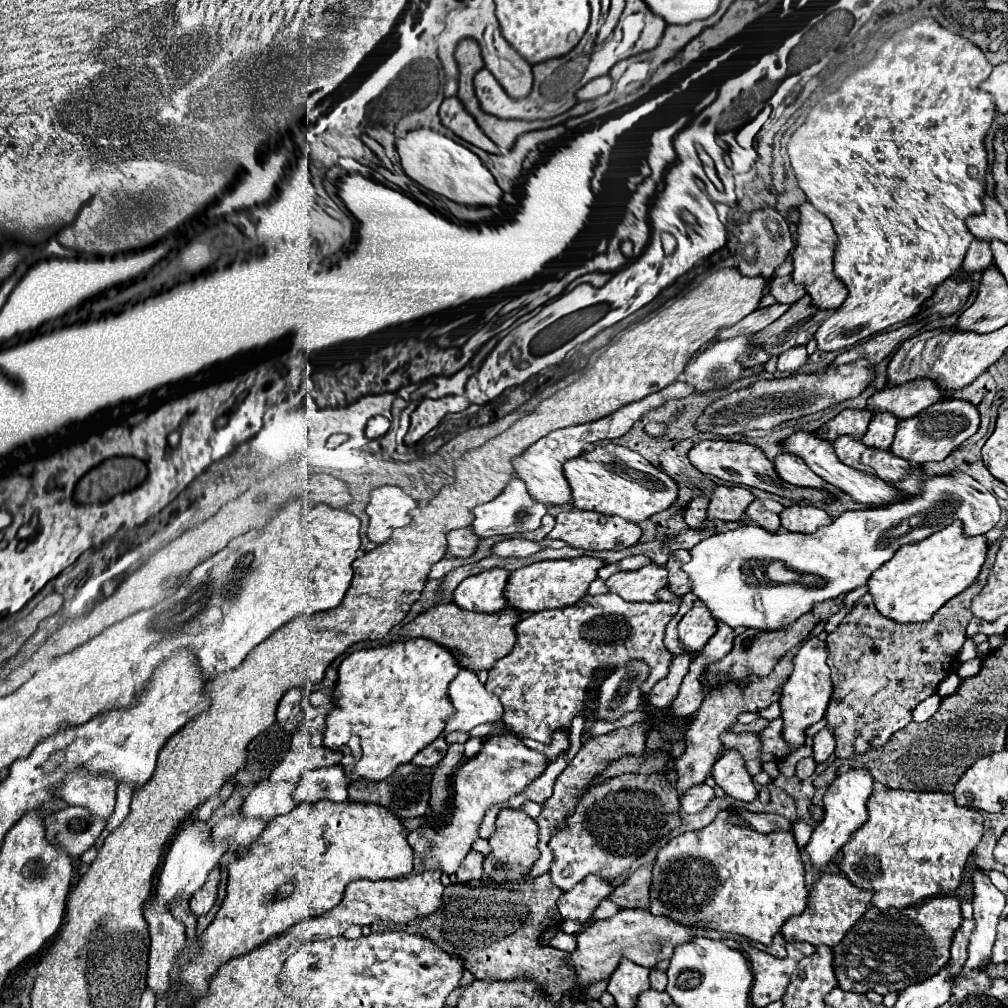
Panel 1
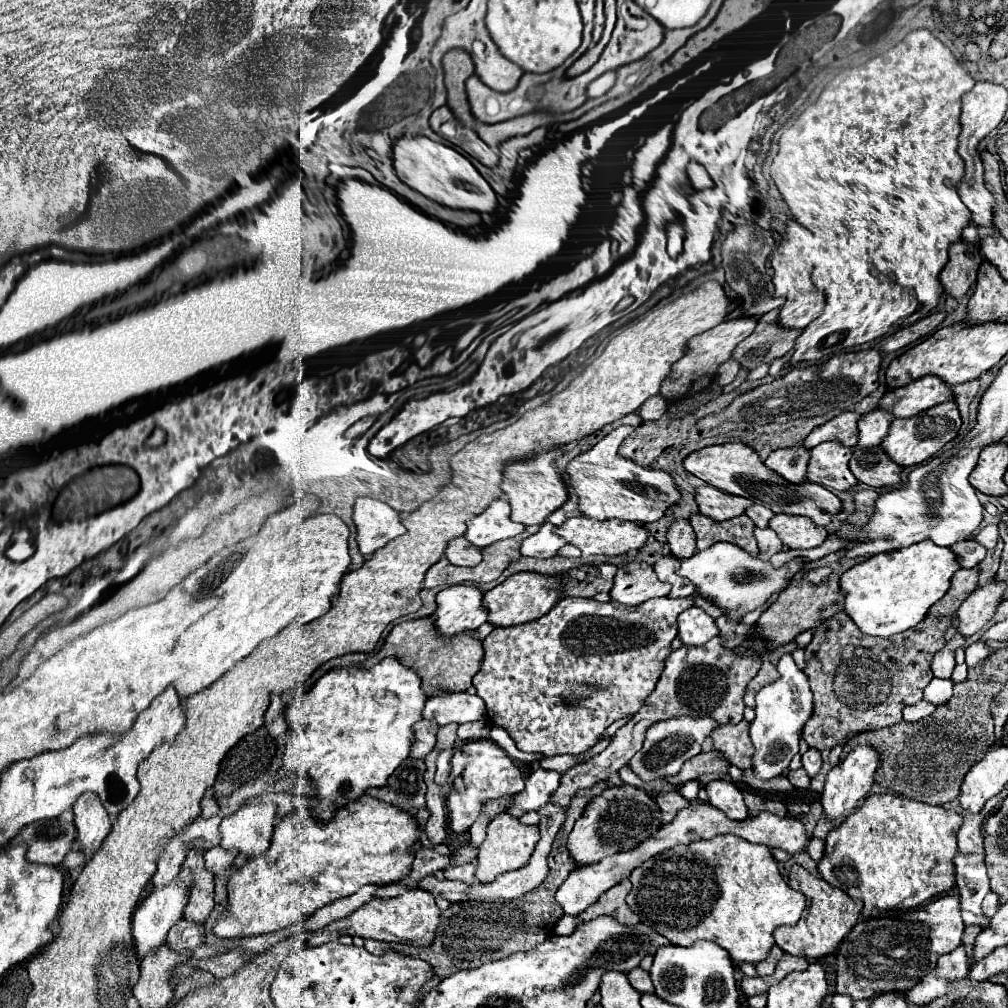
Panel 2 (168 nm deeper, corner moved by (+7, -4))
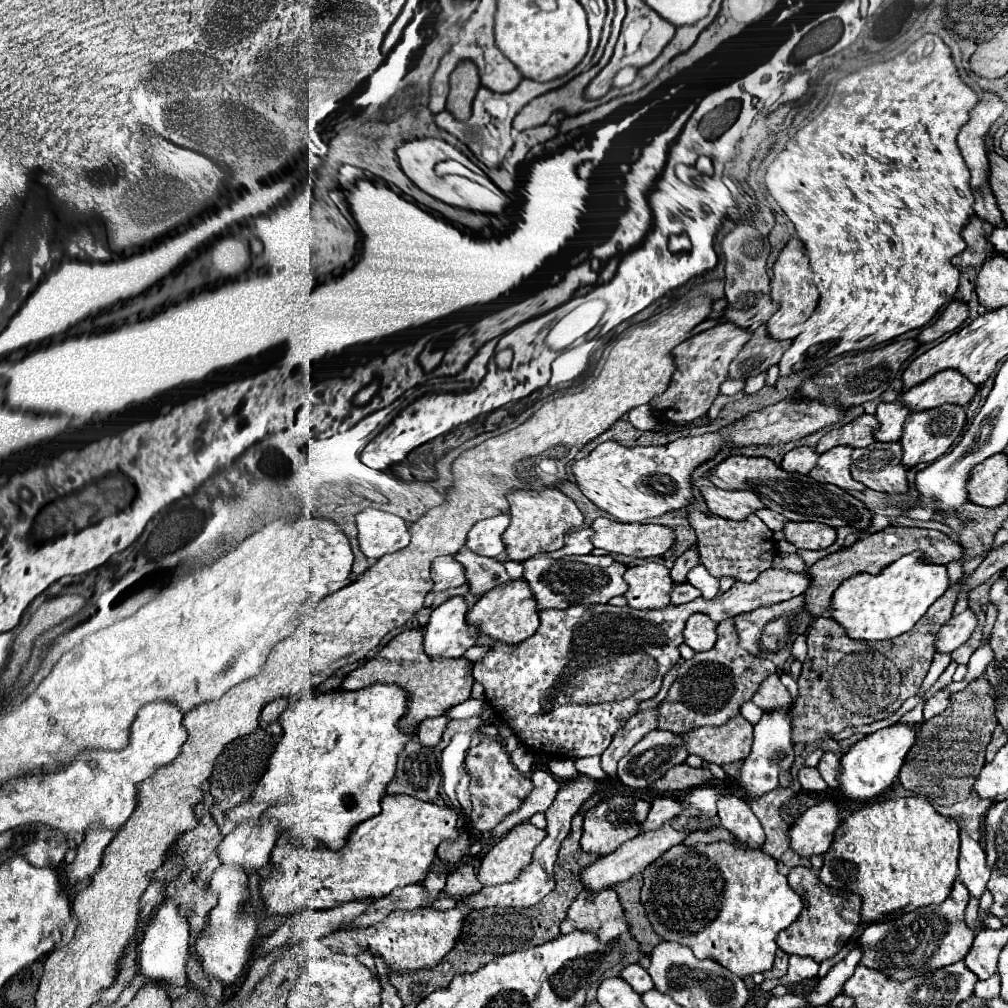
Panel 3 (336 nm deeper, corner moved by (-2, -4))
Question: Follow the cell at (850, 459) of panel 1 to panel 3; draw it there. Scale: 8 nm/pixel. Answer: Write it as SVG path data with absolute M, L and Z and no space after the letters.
M836 446L826 454L820 454L818 464L810 470L810 476L816 482L828 482L842 490L864 490L866 486L852 480L850 476L850 446Z

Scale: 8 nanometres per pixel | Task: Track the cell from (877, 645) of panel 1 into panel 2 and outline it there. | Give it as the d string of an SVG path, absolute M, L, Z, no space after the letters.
M961 568L953 576L949 592L937 604L933 604L933 608L929 608L929 614L925 616L925 620L921 620L917 628L909 628L909 632L899 632L897 636L889 636L889 640L865 636L853 624L853 620L849 620L845 612L837 612L837 616L825 620L815 630L815 636L807 644L807 650L805 650L807 664L803 670L809 676L811 690L815 696L815 712L803 728L803 740L813 748L833 750L835 746L843 744L851 734L873 732L873 730L881 730L885 726L889 728L901 722L903 720L901 710L907 704L917 704L923 698L923 688L933 678L931 660L945 646L945 632L949 630L949 626L953 626L955 612L959 610L963 600L977 588L977 576L979 576L977 568Z

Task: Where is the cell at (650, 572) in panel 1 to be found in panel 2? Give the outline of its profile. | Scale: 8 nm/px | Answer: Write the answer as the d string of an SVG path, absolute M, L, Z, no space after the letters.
M629 562L619 566L611 588L611 598L625 606L639 606L651 598L667 596L671 590L669 582L661 582L653 566L645 562Z

